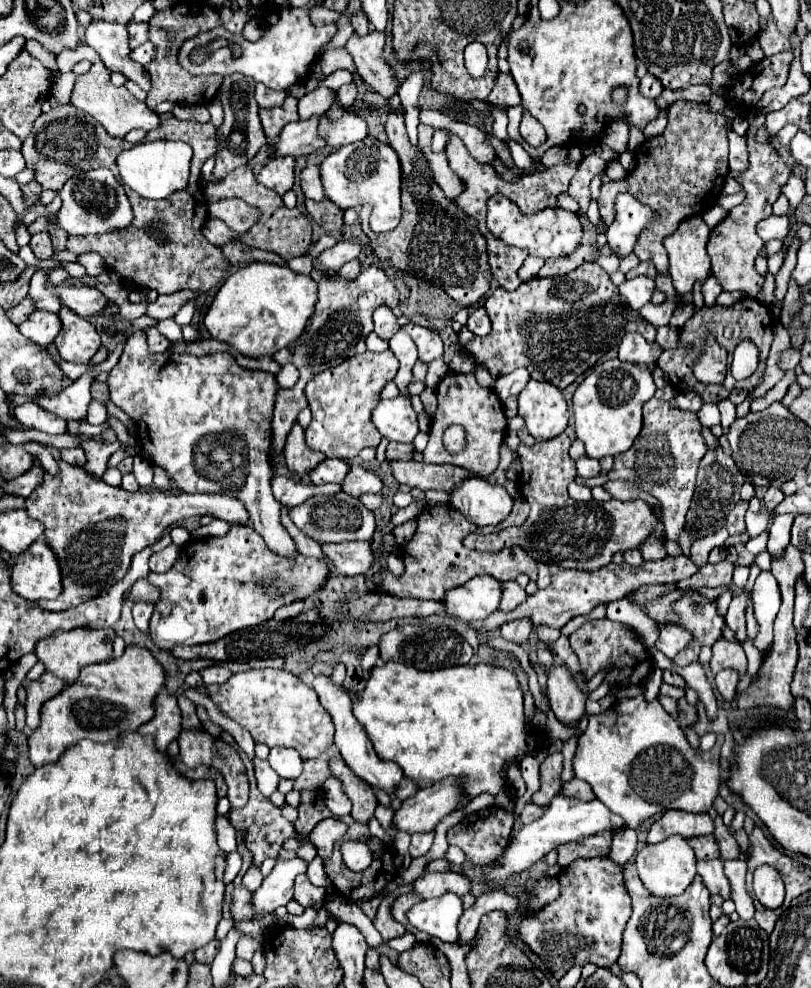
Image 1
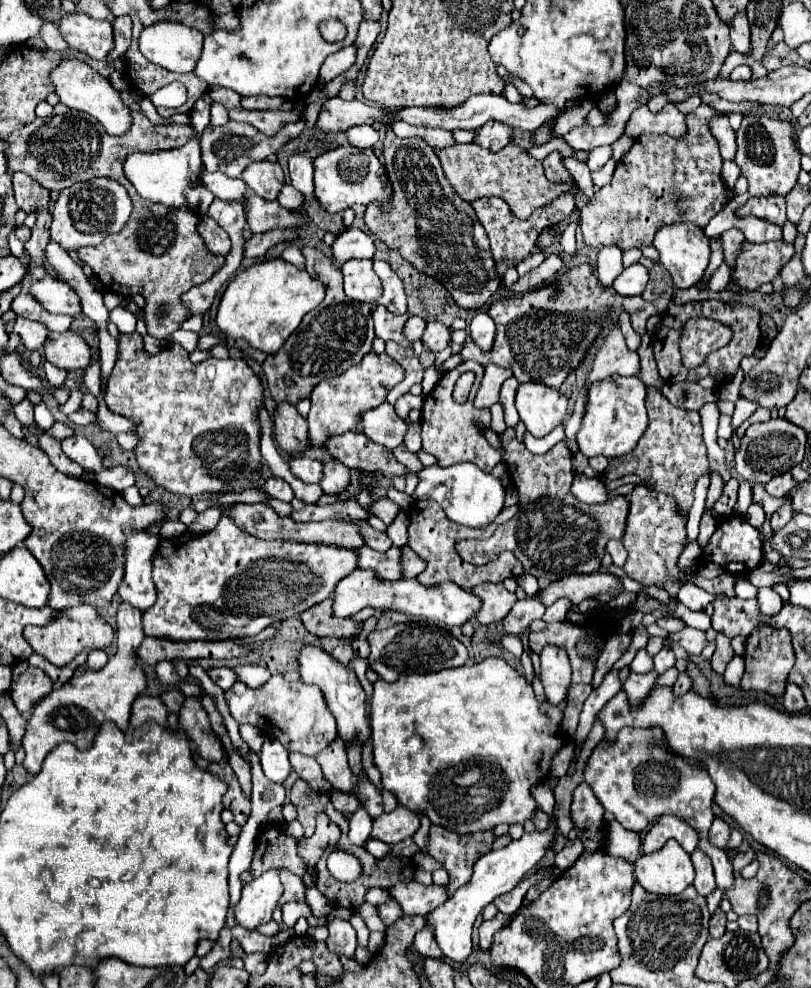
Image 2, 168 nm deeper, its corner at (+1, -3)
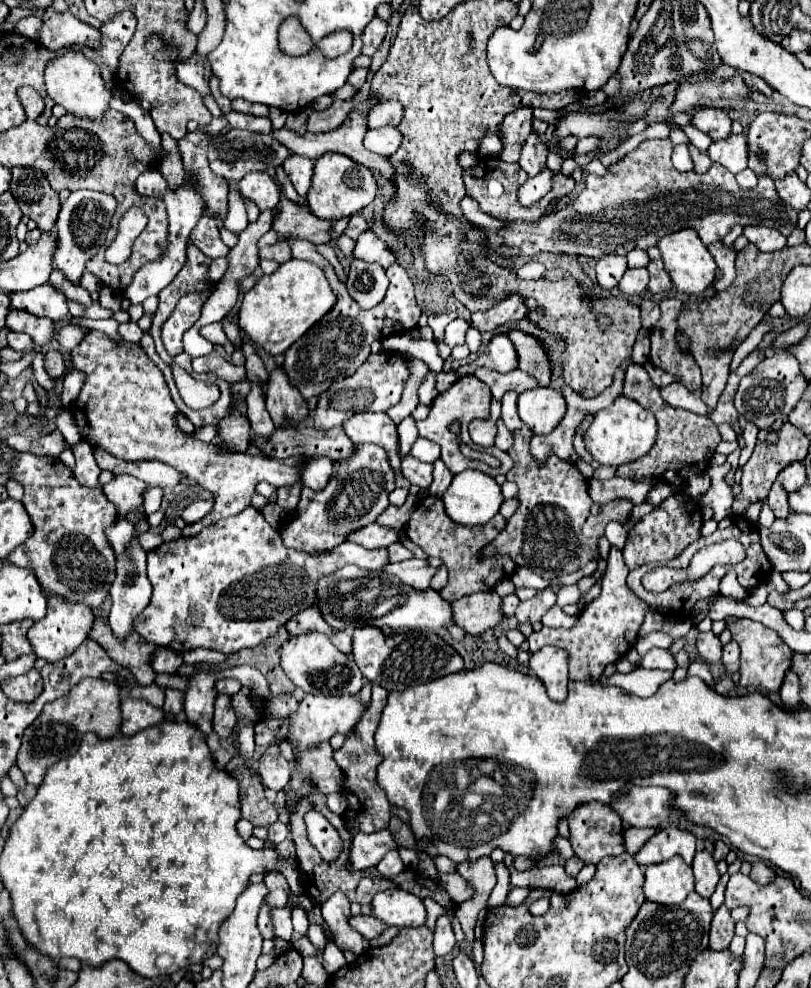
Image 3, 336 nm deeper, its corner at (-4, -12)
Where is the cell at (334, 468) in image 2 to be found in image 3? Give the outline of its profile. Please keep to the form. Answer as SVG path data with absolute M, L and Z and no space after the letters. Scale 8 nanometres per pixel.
M314 457L314 459L308 459L302 467L300 467L300 473L302 473L302 483L314 491L322 491L328 481L330 481L330 475L332 475L332 461L326 459L326 457Z

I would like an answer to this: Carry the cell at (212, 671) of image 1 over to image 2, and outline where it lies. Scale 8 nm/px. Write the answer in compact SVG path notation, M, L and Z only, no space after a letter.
M213 668L209 670L209 678L221 688L221 690L229 690L231 684L237 680L235 672L231 668Z

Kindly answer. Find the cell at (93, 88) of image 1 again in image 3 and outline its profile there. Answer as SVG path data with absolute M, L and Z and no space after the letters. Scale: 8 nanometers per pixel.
M68 51L62 57L56 57L46 67L46 91L54 99L54 103L62 105L68 113L76 117L84 117L90 121L102 121L104 111L110 107L112 93L106 89L104 79L100 77L100 69L96 63L86 59L80 51Z

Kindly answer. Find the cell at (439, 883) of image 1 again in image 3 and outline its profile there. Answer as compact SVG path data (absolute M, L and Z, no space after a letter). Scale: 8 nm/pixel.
M386 889L376 893L372 901L372 915L382 919L388 927L420 927L426 923L422 899L402 889Z

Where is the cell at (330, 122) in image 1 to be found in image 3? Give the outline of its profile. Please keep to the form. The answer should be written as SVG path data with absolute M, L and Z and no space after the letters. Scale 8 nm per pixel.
M380 127L380 129L368 129L364 137L364 147L372 153L390 157L396 149L398 143L402 143L402 135L398 133L398 127Z

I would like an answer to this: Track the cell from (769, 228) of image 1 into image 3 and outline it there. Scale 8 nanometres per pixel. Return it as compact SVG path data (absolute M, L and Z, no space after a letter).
M760 225L744 227L744 237L748 237L752 245L756 245L760 251L766 251L766 253L780 251L786 247L786 237L770 227L760 227Z

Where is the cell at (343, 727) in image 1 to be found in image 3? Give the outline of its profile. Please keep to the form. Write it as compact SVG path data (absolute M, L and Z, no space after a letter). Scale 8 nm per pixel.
M322 633L290 637L290 641L282 645L280 657L284 673L292 679L296 687L302 687L306 693L328 691L332 695L358 695L362 689L362 673L358 665L350 657L342 655Z

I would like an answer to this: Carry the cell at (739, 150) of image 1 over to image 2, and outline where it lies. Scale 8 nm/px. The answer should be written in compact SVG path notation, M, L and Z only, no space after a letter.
M717 116L717 120L711 120L709 130L713 132L713 136L719 144L723 160L733 160L737 146L735 146L735 132L733 132L727 116Z

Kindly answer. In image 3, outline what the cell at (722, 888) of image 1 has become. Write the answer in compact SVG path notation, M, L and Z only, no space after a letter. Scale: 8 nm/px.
M698 851L692 863L694 869L694 877L696 877L696 891L700 897L710 899L710 895L714 893L718 881L720 881L720 873L716 869L716 861L708 851Z

